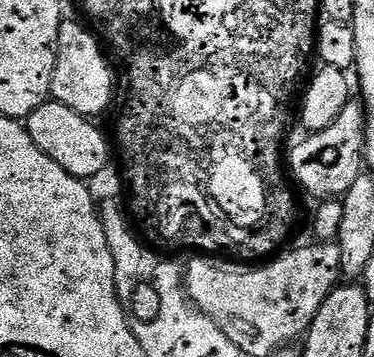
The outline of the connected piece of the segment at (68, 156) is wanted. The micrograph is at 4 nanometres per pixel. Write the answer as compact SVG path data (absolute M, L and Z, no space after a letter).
M54 101L42 103L25 120L29 137L33 137L33 145L37 145L45 157L57 161L65 173L84 181L105 170L112 162L111 151L113 155L112 144L110 147L106 137L91 123L94 122L88 116L79 115L73 109Z

